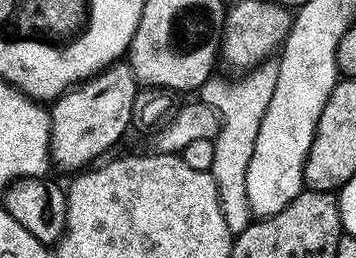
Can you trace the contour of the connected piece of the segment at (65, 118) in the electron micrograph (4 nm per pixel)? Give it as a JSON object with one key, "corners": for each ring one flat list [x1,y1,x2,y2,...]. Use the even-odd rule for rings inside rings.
{"corners":[[117,62,68,89,63,96,56,97,50,108,52,133,48,154,51,163,72,174,99,161,99,156,110,151,123,138,124,131,129,131,137,91,138,81,131,63]]}

